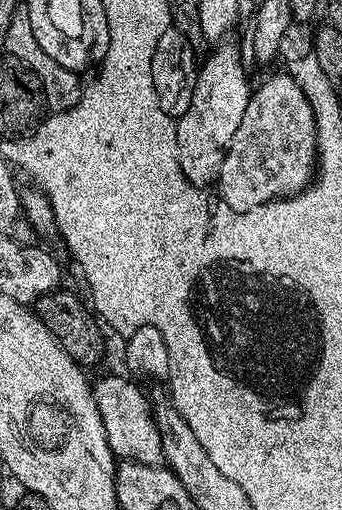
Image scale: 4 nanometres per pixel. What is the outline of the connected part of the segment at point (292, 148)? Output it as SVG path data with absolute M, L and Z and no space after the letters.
M281 72L252 91L215 186L221 189L224 205L233 210L250 210L276 198L300 194L312 183L317 164L313 109L303 88L288 73Z

